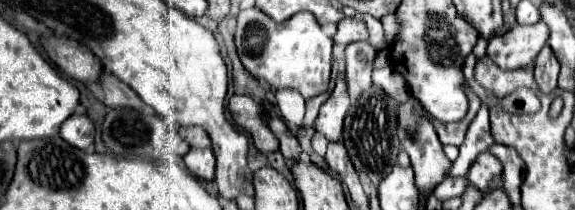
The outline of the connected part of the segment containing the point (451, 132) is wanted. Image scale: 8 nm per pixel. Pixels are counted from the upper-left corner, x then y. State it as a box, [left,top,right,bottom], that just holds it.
[431,81,481,147]

